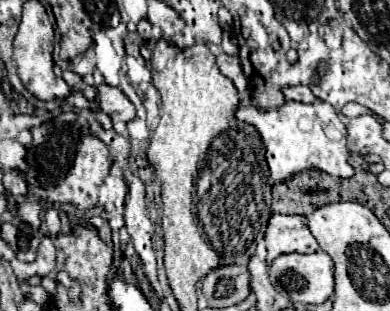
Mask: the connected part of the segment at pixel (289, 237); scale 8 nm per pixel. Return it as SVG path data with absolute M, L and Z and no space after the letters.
M272 213L266 229L266 261L272 263L284 253L316 253L318 241L308 231L306 217Z

